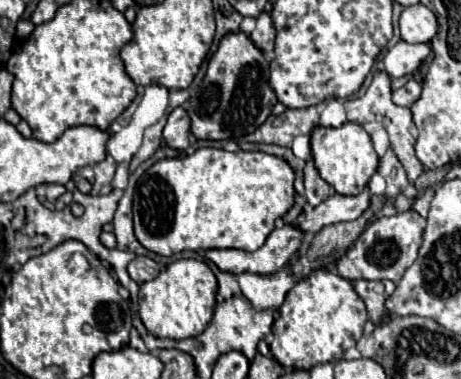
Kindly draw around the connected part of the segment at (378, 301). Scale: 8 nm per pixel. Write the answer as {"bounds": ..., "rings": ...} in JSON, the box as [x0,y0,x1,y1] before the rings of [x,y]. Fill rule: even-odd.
{"bounds":[355,280,395,322],"rings":[[[357,280],[355,292],[363,298],[371,322],[379,322],[385,316],[385,298],[395,290],[391,280]]]}

